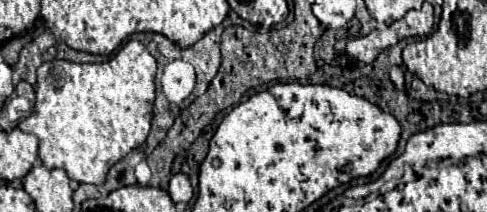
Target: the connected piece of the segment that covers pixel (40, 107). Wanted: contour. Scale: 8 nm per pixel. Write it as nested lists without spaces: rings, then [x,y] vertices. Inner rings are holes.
[[[127,41],[115,57],[105,63],[71,63],[53,59],[37,69],[35,115],[19,123],[19,129],[39,139],[39,159],[49,169],[63,169],[69,179],[79,183],[103,183],[109,169],[131,149],[145,143],[151,129],[155,99],[157,62],[139,41]]]

